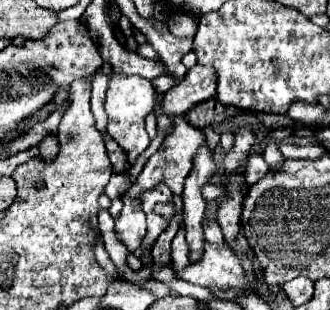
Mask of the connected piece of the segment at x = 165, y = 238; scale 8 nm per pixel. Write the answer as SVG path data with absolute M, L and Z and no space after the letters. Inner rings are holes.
M175 214L173 216L173 220L169 222L169 230L165 230L159 238L157 238L157 242L153 244L153 260L155 260L155 266L153 268L157 268L157 266L167 266L167 262L169 262L169 250L171 250L171 240L175 238L175 234L177 234L177 230L179 230L179 216Z

